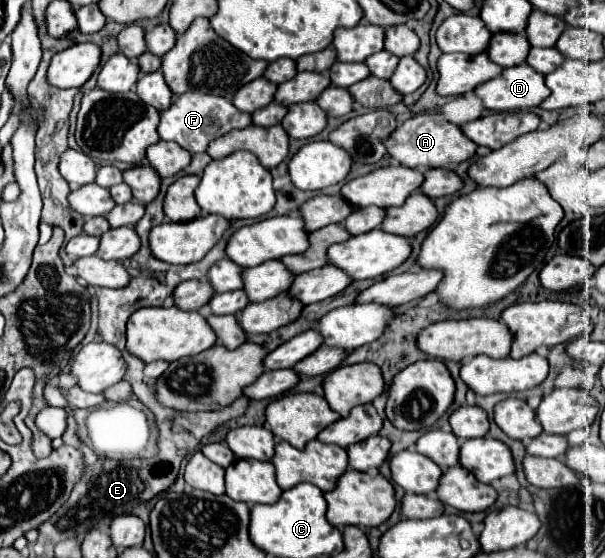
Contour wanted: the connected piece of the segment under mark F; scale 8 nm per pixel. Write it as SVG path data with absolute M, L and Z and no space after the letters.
M185 93L185 95L179 95L171 103L171 107L161 113L159 137L163 141L175 141L191 153L205 153L207 145L213 139L229 133L231 129L243 129L249 125L251 125L251 115L237 111L237 107L229 99L221 99L219 95Z

